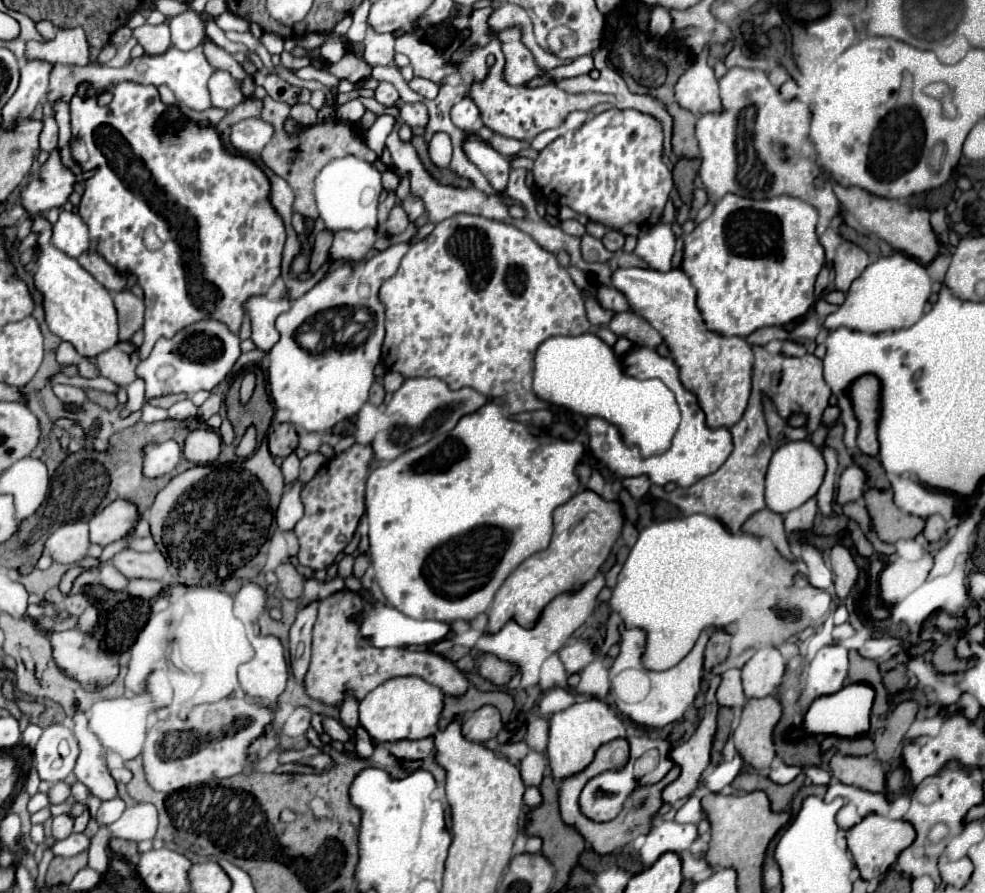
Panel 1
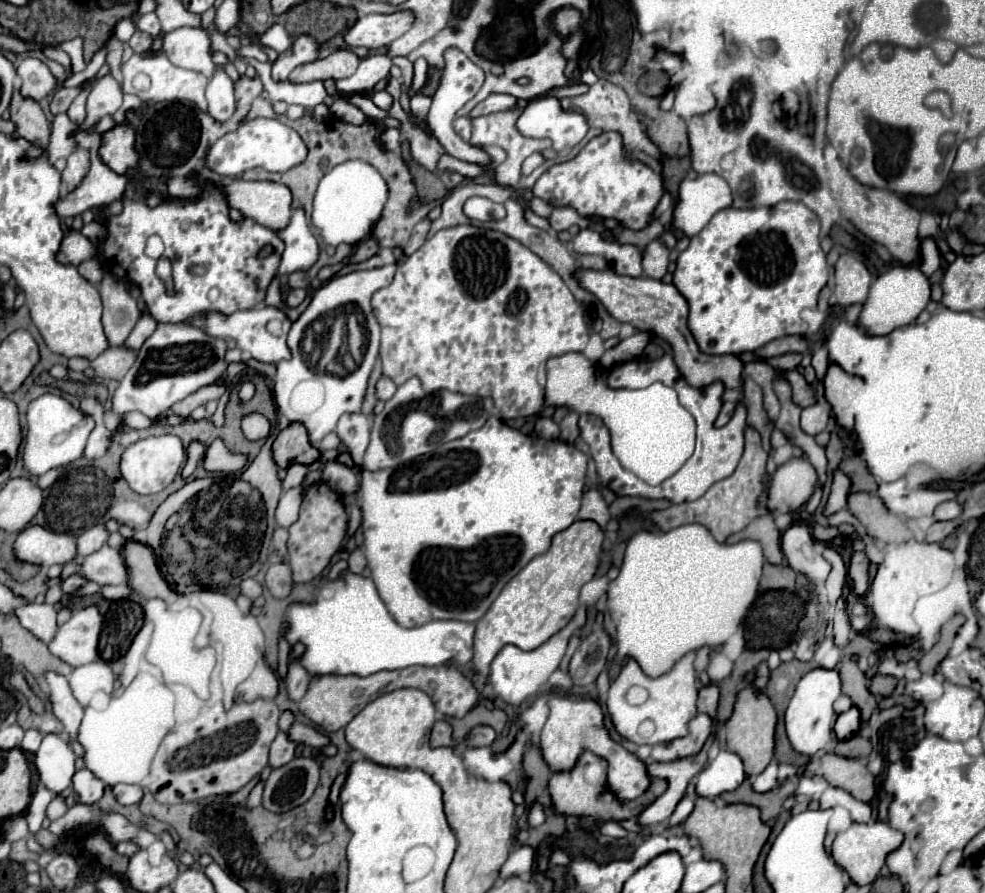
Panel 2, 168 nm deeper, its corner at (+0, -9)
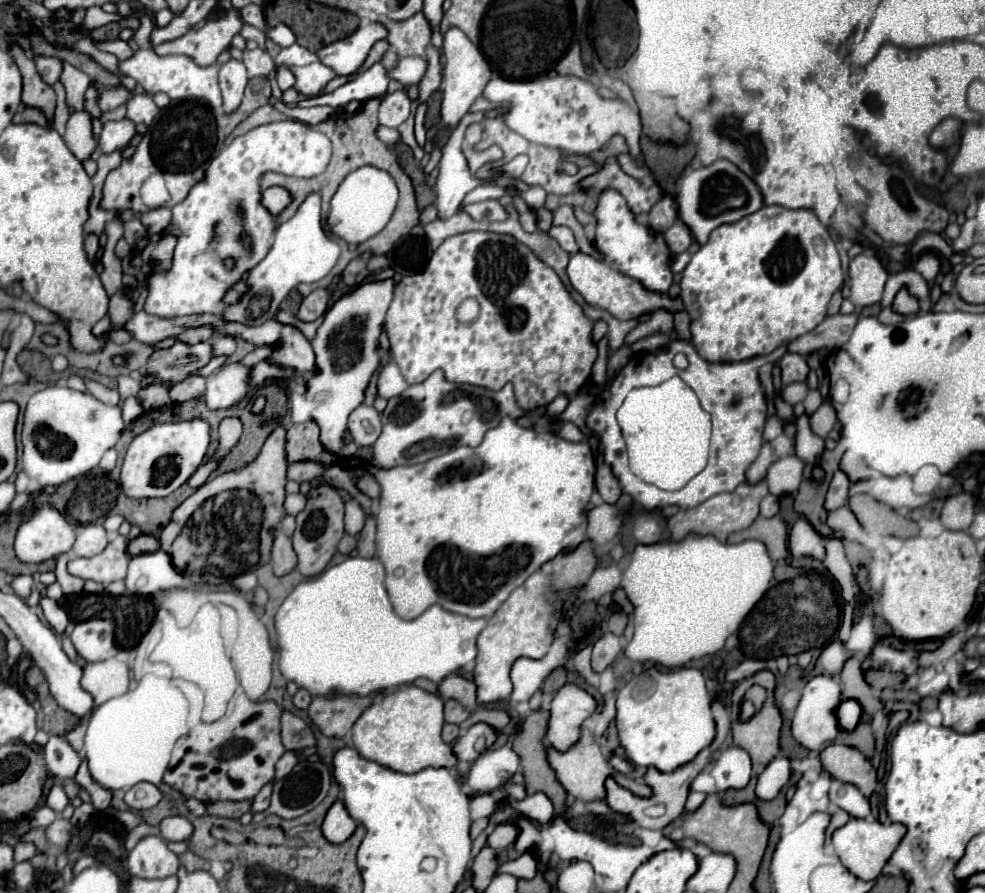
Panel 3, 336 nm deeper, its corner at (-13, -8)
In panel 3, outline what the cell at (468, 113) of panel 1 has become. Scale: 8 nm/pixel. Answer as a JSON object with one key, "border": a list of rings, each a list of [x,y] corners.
{"border":[[[470,124],[468,130],[466,130],[466,142],[468,142],[470,146],[478,144],[478,142],[482,140],[482,132],[484,132],[482,124]]]}

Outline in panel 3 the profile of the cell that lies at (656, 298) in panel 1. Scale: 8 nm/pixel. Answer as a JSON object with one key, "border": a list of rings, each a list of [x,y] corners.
{"border":[[[574,254],[570,256],[570,264],[568,264],[568,276],[572,286],[584,296],[584,300],[592,306],[598,306],[606,312],[610,312],[612,316],[620,318],[620,320],[632,320],[632,318],[640,318],[644,314],[654,314],[656,310],[668,310],[672,314],[682,312],[684,304],[682,298],[670,298],[668,294],[660,294],[660,292],[652,292],[646,290],[640,282],[636,282],[634,278],[622,276],[618,270],[612,270],[608,266],[602,266],[602,262],[594,260],[588,254]]]}

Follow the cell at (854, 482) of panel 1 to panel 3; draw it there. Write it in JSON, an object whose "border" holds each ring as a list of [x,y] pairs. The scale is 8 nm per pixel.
{"border":[[[842,470],[834,472],[834,478],[832,478],[832,482],[830,482],[830,490],[828,490],[828,494],[826,494],[826,504],[824,504],[826,510],[832,512],[832,510],[844,506],[846,500],[848,500],[848,490],[850,490],[850,480],[848,480],[848,476],[846,476]]]}

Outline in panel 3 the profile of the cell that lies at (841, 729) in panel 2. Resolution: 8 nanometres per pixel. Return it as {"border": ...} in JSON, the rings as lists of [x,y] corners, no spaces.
{"border":[[[846,700],[846,702],[842,702],[838,706],[836,716],[838,716],[840,728],[844,728],[844,730],[850,732],[850,730],[854,730],[858,726],[860,716],[862,716],[862,708],[860,708],[860,704],[856,700]]]}

